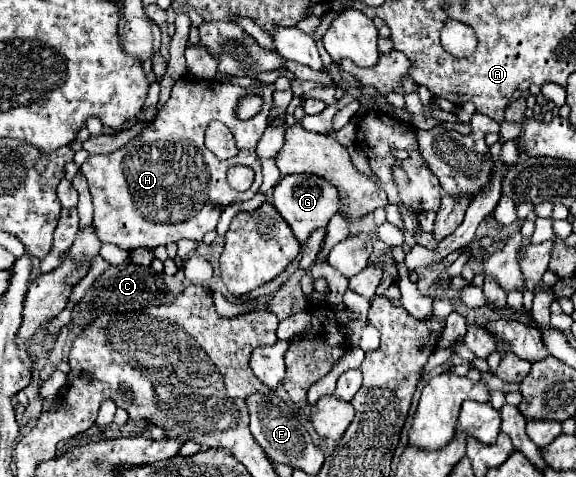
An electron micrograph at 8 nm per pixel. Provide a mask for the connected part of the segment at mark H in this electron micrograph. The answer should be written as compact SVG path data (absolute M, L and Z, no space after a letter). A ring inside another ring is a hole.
M179 78L173 86L171 98L141 136L111 154L93 154L83 162L81 174L87 178L93 198L93 228L97 238L131 252L137 248L153 250L183 238L201 240L207 232L215 230L225 206L251 200L261 186L261 164L257 162L255 146L267 128L273 92L275 88L247 90L215 80L203 82ZM245 96L261 96L263 108L253 118L239 120L235 118L235 106ZM215 118L227 124L235 136L239 156L219 160L209 148L205 148L205 130ZM237 164L255 170L255 182L247 192L237 192L227 184L227 168Z

